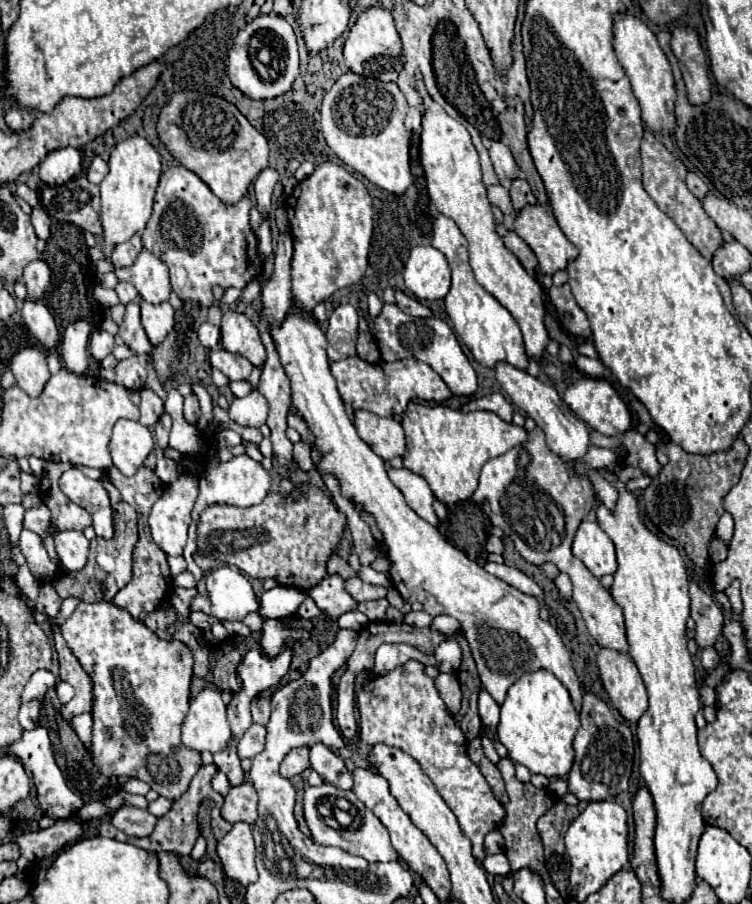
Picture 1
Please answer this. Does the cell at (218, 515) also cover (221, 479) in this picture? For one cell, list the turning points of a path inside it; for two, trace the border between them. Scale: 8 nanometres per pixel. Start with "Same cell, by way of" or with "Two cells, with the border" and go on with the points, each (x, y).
Two cells, with the border (198, 551), (198, 522), (202, 512), (208, 506), (219, 504), (247, 508), (261, 504), (264, 498), (273, 491)

